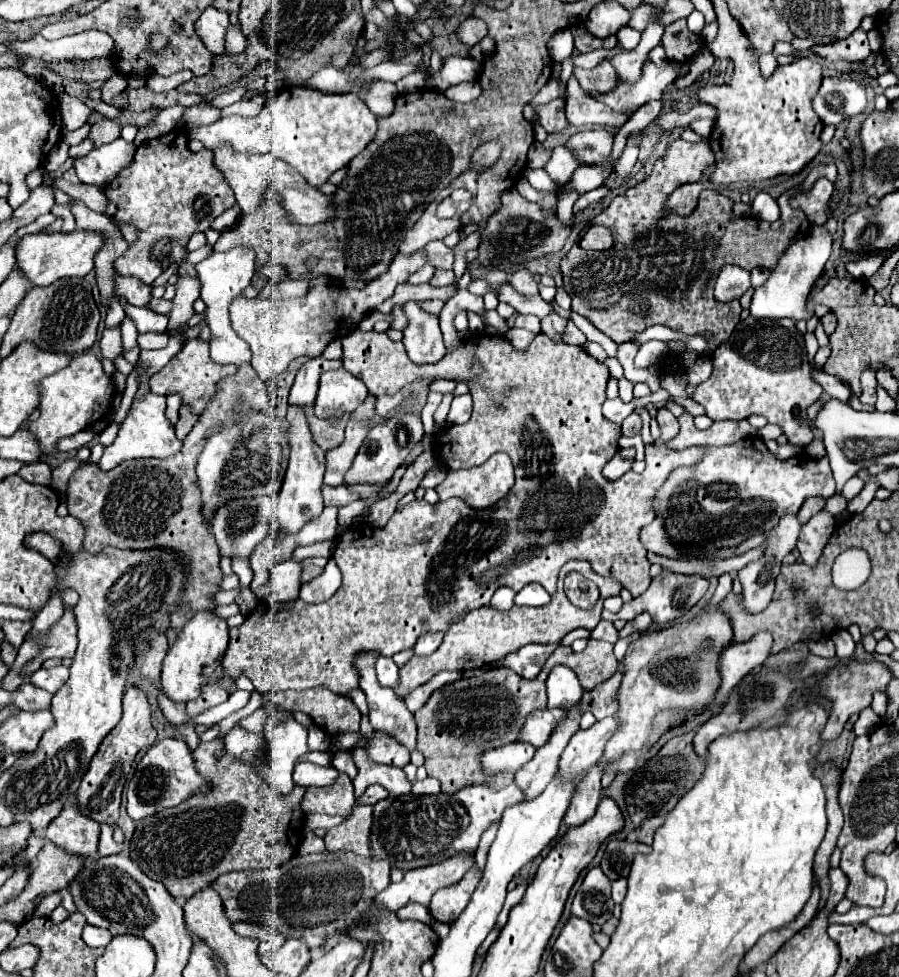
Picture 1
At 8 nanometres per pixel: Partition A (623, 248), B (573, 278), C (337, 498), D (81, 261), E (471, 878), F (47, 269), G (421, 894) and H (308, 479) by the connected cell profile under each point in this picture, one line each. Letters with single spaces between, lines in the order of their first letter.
A B
C
D F
E
G
H

